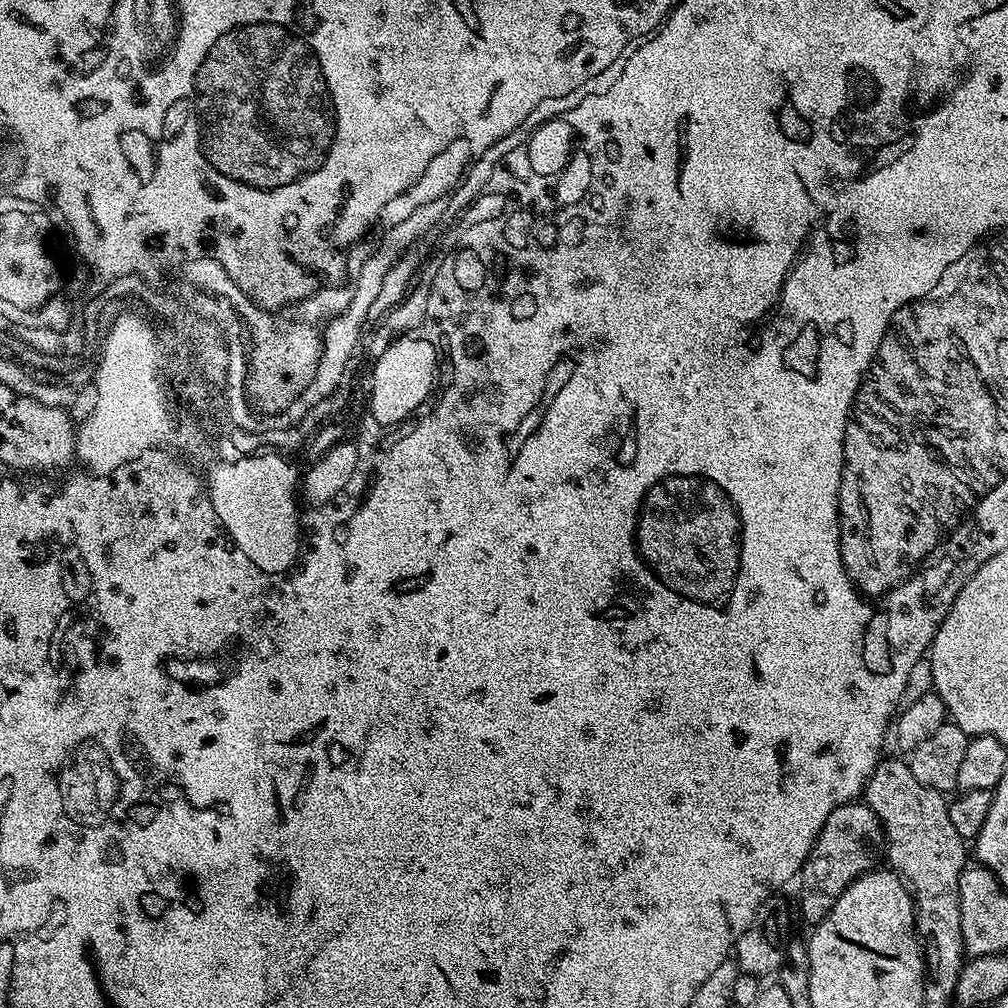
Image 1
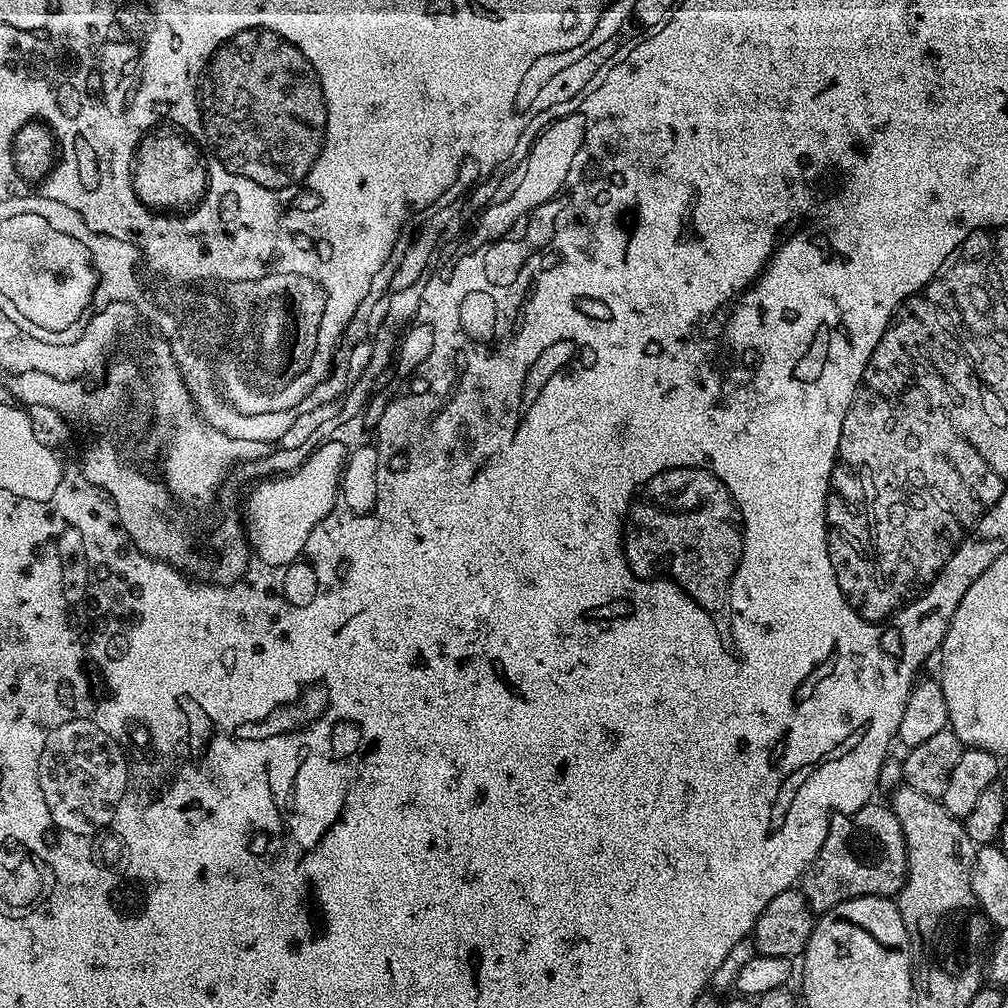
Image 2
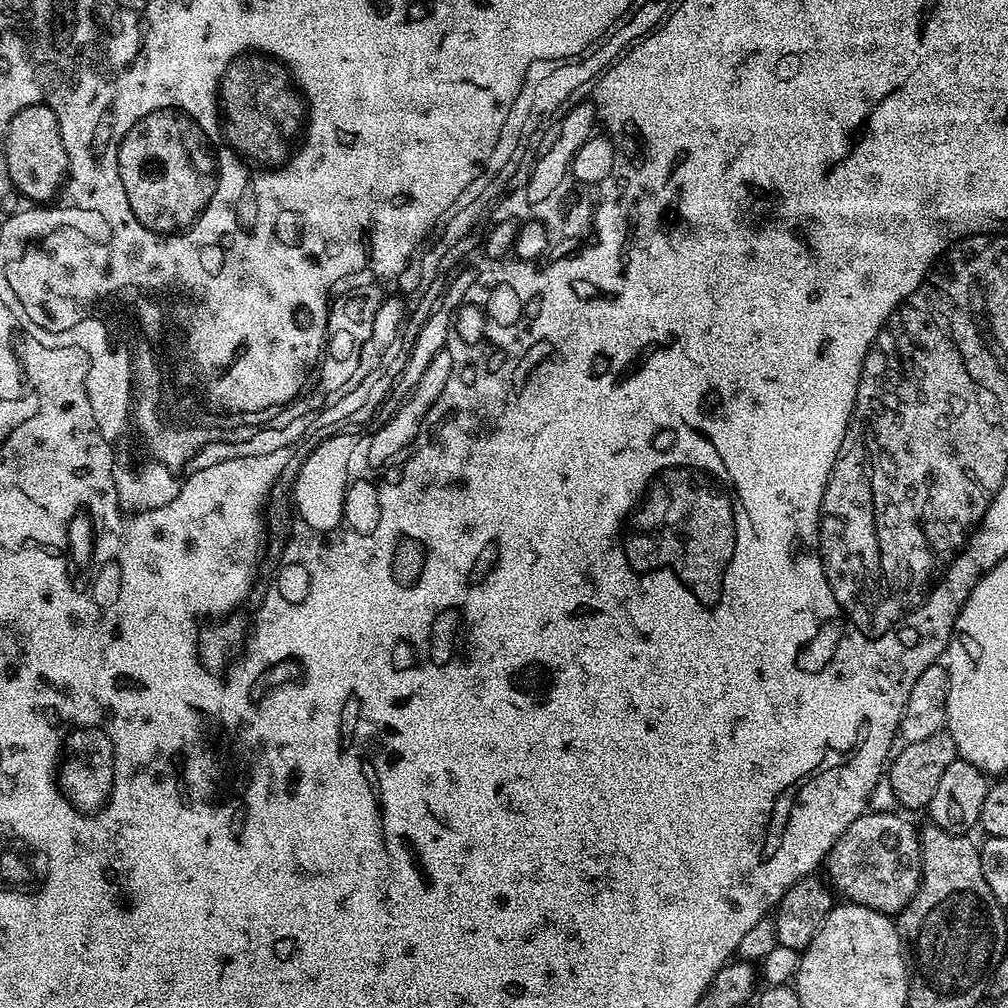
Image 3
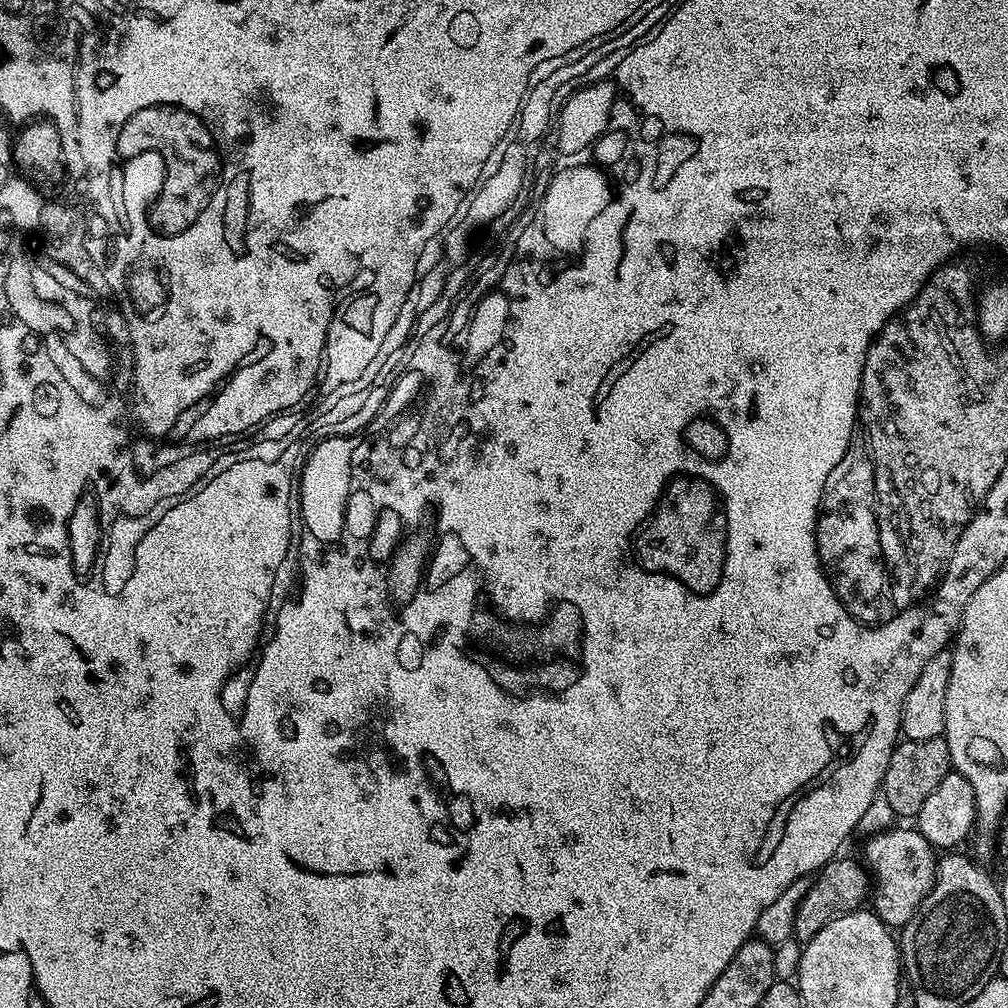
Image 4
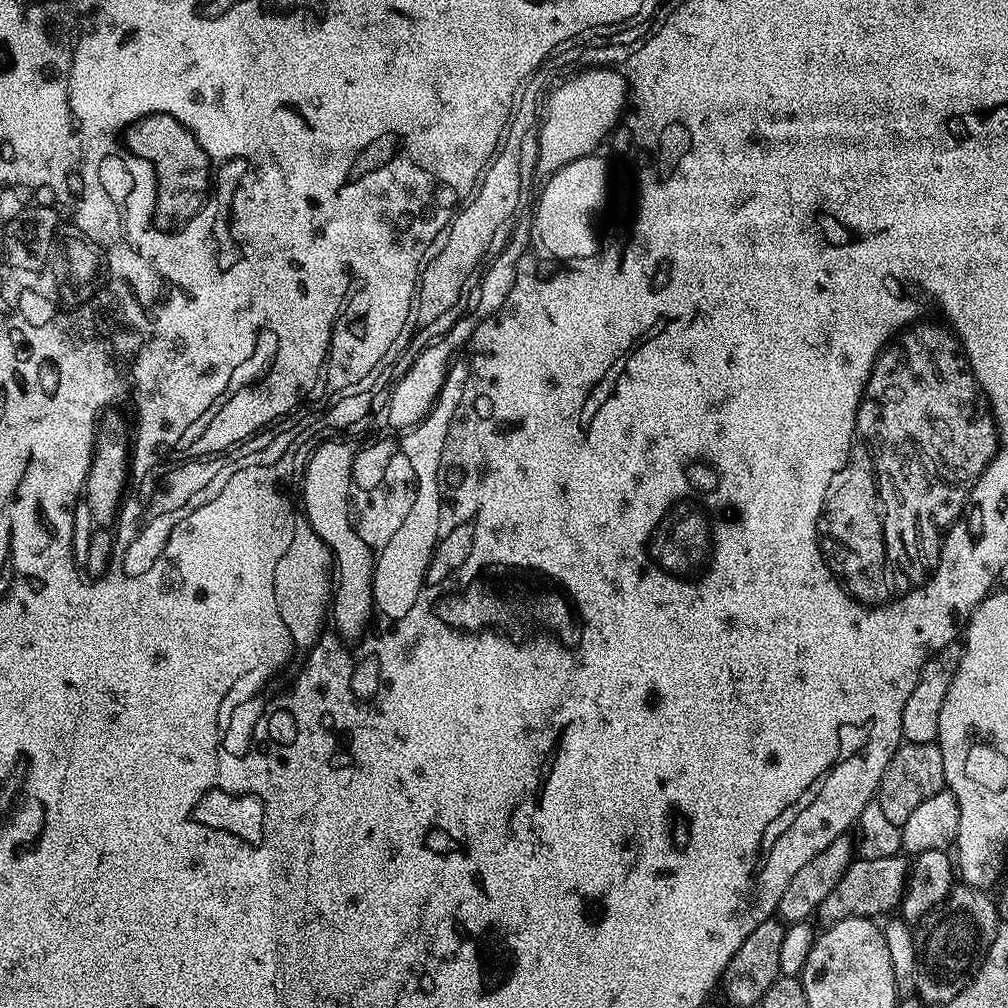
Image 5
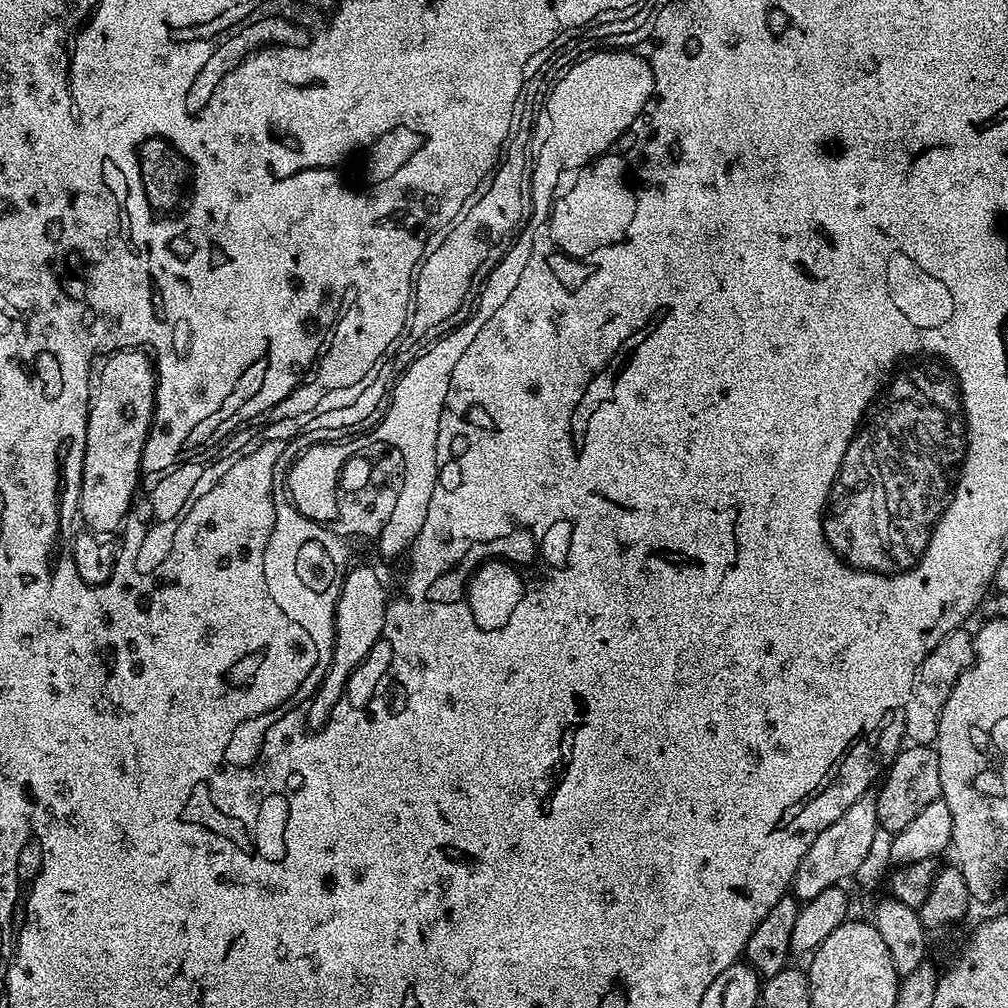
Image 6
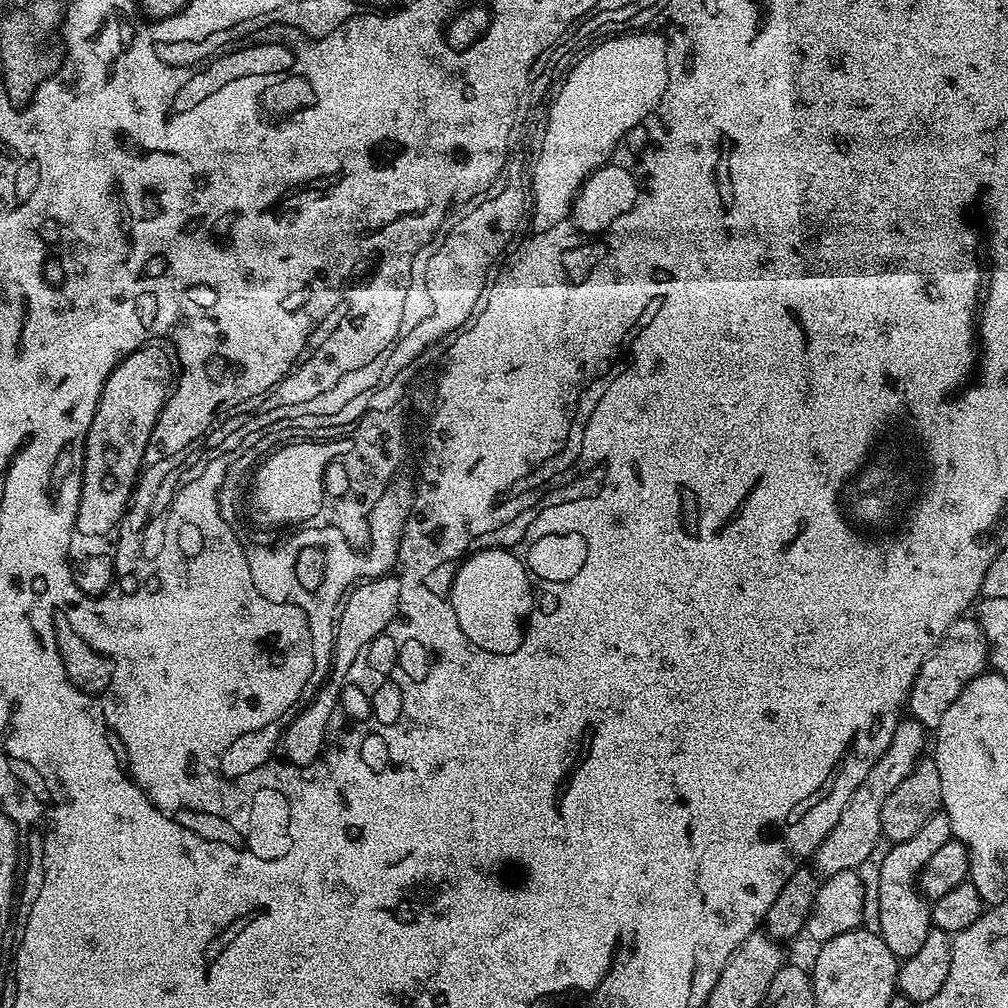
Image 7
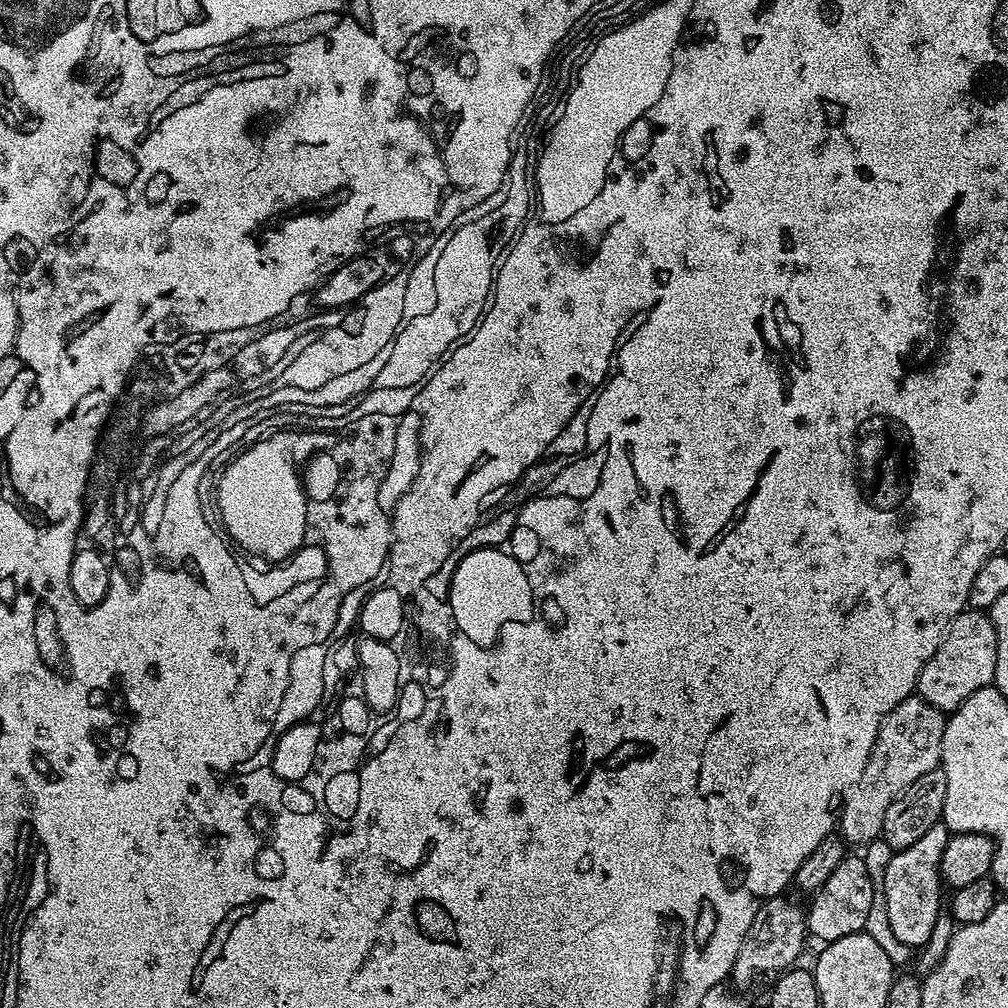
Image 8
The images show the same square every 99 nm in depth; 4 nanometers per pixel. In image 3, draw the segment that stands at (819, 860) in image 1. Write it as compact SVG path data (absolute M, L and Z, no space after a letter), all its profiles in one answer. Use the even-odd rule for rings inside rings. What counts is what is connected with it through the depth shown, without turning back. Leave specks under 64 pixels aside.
M867 811L854 818L850 826L834 842L826 861L827 883L837 897L850 904L861 904L870 910L878 910L884 916L895 917L912 901L920 885L920 833L917 825L912 825L899 811L878 813Z

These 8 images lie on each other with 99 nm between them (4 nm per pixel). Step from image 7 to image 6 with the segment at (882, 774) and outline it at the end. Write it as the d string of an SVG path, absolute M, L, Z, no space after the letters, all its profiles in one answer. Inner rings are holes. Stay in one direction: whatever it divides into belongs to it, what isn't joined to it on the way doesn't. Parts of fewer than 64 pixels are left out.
M875 795L858 798L858 802L854 802L854 806L850 806L850 810L846 810L846 814L838 818L838 822L826 826L826 830L822 830L822 834L814 838L814 846L806 850L806 858L798 862L798 870L794 874L791 887L796 899L807 902L818 898L818 894L822 894L824 890L843 885L843 880L851 881L858 866L865 861L879 827Z

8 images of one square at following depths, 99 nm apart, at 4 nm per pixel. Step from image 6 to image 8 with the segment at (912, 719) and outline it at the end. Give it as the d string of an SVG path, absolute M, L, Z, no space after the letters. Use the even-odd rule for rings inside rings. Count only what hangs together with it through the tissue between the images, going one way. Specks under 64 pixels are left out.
M965 610L952 619L952 625L940 639L938 650L922 666L916 692L930 706L945 714L956 711L970 694L989 687L995 678L995 663L998 660L998 638L994 622L984 610Z

